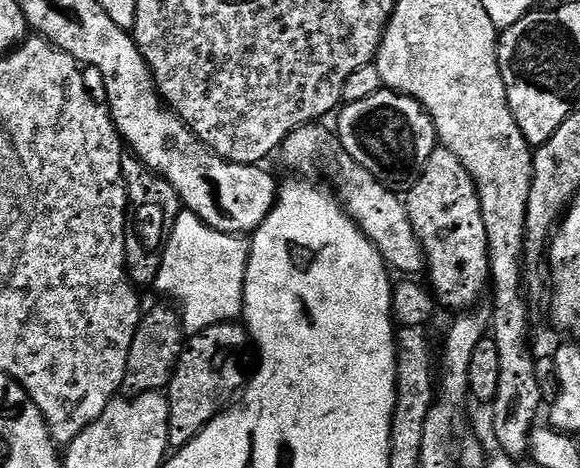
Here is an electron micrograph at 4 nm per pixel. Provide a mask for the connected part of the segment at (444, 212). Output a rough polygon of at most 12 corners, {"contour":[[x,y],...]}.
{"contour":[[438,147],[404,198],[436,304],[490,284],[479,195]]}

